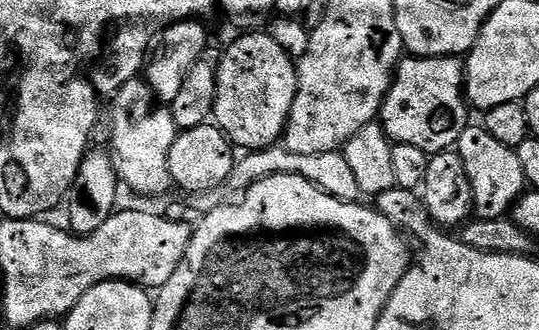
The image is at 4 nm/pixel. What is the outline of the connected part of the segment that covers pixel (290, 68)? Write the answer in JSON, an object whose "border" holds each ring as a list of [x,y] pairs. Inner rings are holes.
{"border":[[[245,32],[229,47],[224,47],[221,64],[217,68],[217,103],[213,106],[213,118],[217,127],[225,133],[234,147],[242,151],[266,150],[282,141],[285,126],[289,123],[291,108],[297,95],[298,63],[267,32]]]}

